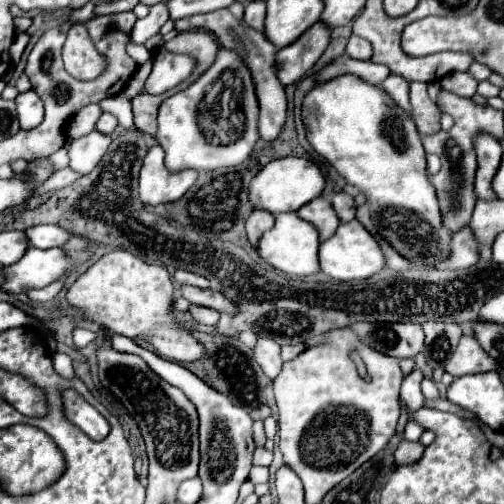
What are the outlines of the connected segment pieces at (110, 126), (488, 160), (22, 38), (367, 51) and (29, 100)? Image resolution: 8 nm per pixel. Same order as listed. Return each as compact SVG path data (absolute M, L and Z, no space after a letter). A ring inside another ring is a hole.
M103 113L101 119L97 121L97 127L95 129L99 133L103 133L103 135L111 135L115 131L115 127L117 127L117 119L113 115L109 115L109 113Z
M477 133L473 137L473 147L477 153L477 173L475 173L475 193L477 197L495 199L493 191L489 191L489 181L493 179L493 173L497 171L497 165L501 163L501 143L491 137L489 133Z
M17 33L15 41L13 41L11 49L9 49L9 53L11 53L11 59L13 59L15 63L19 63L19 59L21 59L21 55L23 55L23 51L25 51L27 43L29 43L29 35L27 35L27 33Z
M351 35L345 53L347 53L349 57L353 57L353 59L367 61L367 59L371 59L371 45L369 45L367 39L361 39L361 37L357 37L357 35Z
M33 89L27 93L19 93L15 103L17 103L21 129L25 129L25 131L35 129L43 121L43 103Z

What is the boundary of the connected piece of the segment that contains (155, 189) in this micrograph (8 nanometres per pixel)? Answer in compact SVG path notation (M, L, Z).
M153 145L143 159L139 175L139 197L143 205L173 203L185 195L185 191L197 181L195 169L185 169L181 173L171 173L163 165L165 151Z

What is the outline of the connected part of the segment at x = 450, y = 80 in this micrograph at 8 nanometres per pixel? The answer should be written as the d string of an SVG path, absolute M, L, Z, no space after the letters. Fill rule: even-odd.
M455 72L441 78L440 85L460 97L470 98L476 93L478 82L467 72Z

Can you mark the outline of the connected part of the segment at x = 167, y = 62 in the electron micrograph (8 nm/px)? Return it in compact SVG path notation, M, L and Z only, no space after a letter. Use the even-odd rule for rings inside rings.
M159 47L155 51L153 71L145 83L145 91L151 95L165 93L179 83L183 83L197 67L197 61L191 55L171 53L165 47Z

